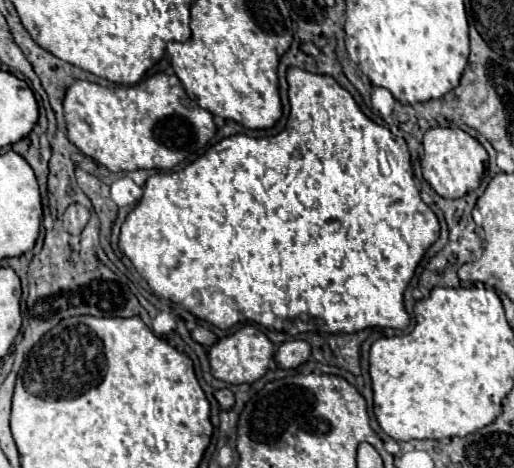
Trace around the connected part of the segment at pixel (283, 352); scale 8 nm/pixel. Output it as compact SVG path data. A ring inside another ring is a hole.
M290 340L280 344L274 354L274 360L280 368L298 368L310 358L310 344L304 340Z

